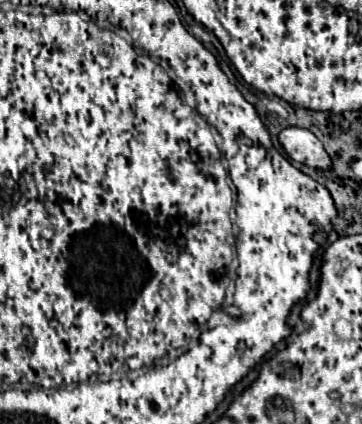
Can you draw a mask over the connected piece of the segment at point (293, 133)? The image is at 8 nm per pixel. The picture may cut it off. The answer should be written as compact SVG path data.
M286 127L278 135L280 145L288 153L288 157L296 163L316 167L316 169L328 169L332 165L330 155L324 151L318 137L302 127Z

